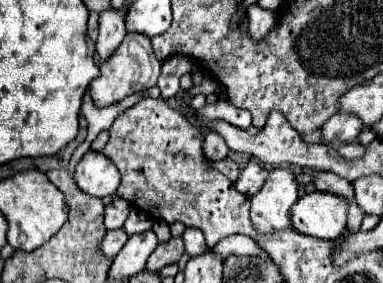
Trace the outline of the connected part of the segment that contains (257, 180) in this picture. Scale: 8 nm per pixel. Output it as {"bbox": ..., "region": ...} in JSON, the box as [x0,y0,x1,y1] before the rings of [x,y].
{"bbox":[235,161,267,197],"region":[[[251,161],[237,177],[235,181],[235,189],[247,197],[255,195],[259,189],[261,189],[261,183],[265,183],[265,175],[267,175],[267,169],[255,161]]]}

